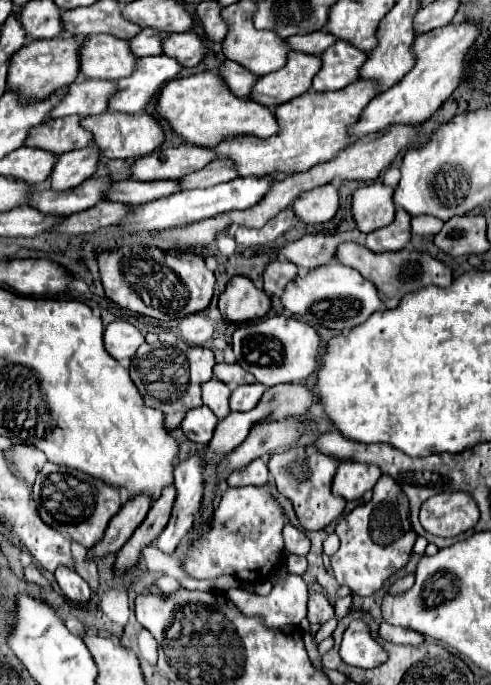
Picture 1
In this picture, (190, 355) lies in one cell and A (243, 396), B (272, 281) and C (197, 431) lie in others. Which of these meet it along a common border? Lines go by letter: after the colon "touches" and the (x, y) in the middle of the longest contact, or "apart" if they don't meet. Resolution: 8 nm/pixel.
A: apart
B: apart
C: touches (187, 413)

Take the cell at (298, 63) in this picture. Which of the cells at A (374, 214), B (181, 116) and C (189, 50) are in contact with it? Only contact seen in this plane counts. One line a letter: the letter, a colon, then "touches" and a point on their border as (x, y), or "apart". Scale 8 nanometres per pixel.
A: apart
B: touches (259, 102)
C: apart

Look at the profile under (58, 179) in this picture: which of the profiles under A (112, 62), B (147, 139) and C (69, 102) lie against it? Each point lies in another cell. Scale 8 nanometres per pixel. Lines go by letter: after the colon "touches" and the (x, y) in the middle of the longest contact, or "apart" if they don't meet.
A: apart
B: touches (98, 149)
C: apart

